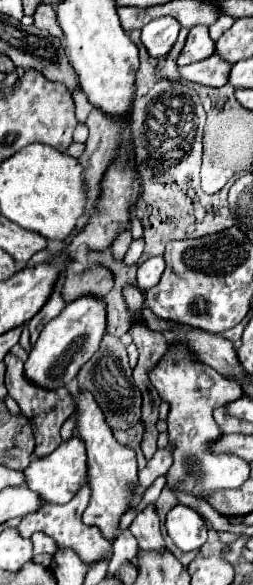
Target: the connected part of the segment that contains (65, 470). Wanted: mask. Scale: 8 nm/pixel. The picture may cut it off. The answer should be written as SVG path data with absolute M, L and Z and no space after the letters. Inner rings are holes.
M70 438L62 442L48 456L32 456L30 464L22 470L26 476L26 486L34 490L46 504L66 504L76 490L86 482L86 452L80 438Z

